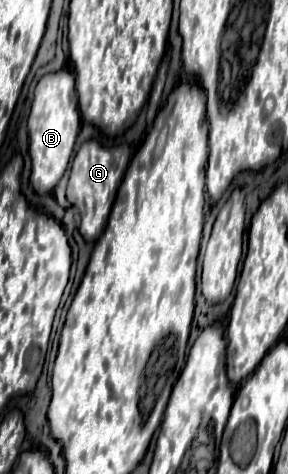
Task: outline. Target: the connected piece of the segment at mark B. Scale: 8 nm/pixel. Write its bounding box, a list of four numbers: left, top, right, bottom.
[28,68,80,194]

